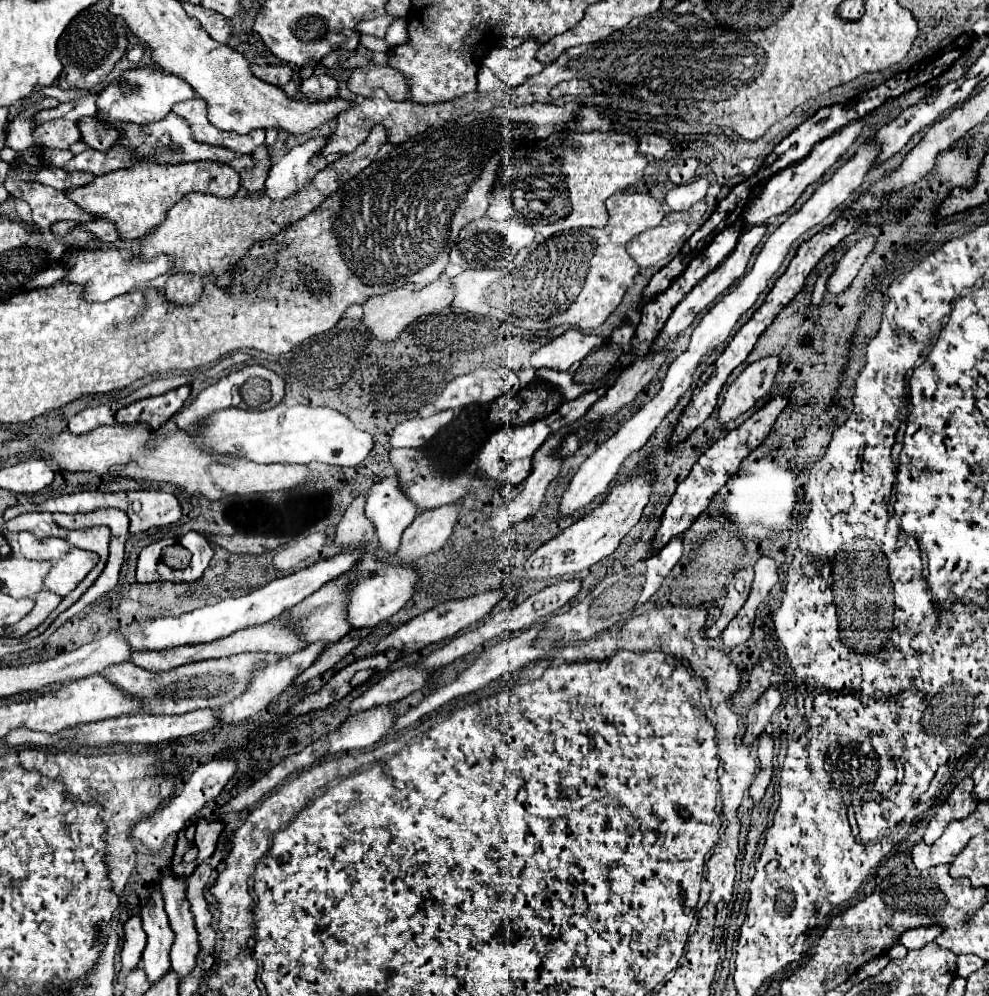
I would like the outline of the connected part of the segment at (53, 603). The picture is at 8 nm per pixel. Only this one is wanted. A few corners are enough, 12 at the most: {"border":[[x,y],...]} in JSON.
{"border":[[43,589],[35,607],[15,625],[15,637],[29,633],[49,617],[61,597]]}

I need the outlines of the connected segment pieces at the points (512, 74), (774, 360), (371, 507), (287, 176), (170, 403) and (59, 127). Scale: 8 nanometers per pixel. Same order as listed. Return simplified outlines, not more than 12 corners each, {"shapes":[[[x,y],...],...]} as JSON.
{"shapes":[[[527,37],[519,47],[495,47],[485,55],[507,87],[541,73],[541,43]],[[779,357],[745,367],[729,385],[719,421],[727,423],[769,395]],[[387,477],[369,489],[365,515],[389,557],[417,507]],[[311,137],[271,169],[265,191],[285,199],[337,161],[321,155],[327,137]],[[189,385],[119,409],[117,423],[159,429],[183,407]],[[45,121],[35,129],[41,147],[69,149],[81,139],[75,121]]]}

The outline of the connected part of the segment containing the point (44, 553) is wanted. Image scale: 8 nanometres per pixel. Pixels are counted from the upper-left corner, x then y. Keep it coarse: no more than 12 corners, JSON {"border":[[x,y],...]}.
{"border":[[21,531],[19,545],[27,559],[59,561],[69,543],[55,537],[39,539]]}

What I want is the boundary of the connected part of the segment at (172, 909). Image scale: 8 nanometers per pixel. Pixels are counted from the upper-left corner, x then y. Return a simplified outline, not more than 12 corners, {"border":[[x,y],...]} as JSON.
{"border":[[163,875],[161,893],[175,941],[171,969],[195,969],[199,939],[185,879]]}

